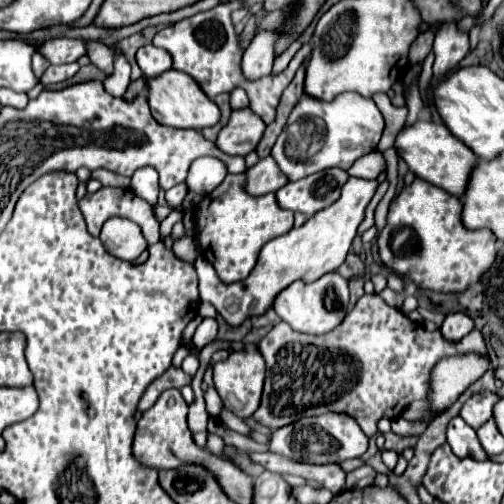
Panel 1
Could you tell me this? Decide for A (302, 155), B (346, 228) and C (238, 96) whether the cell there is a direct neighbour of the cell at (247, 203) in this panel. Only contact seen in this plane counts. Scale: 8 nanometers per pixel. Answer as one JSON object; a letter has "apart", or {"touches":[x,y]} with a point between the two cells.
{"A":"apart","B":{"touches":[250,271]},"C":"apart"}

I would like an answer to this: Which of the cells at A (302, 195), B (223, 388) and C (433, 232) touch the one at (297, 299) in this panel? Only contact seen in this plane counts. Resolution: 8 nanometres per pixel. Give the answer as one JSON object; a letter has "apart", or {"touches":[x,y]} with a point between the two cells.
{"A":"apart","B":"apart","C":"apart"}

